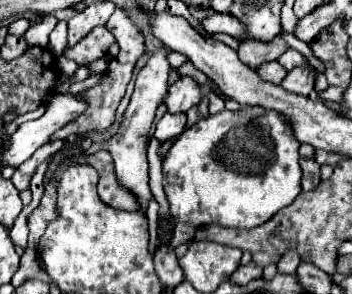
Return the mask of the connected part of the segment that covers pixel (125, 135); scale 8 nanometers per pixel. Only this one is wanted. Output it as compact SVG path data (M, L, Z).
M157 50L149 62L141 68L137 80L135 80L135 92L131 96L131 102L123 114L123 122L117 130L117 134L113 138L105 142L94 142L89 150L84 150L84 154L94 154L99 150L106 150L113 156L115 162L115 176L117 182L127 188L139 204L139 212L145 214L149 200L151 200L151 188L149 188L149 162L147 162L147 146L149 146L149 130L153 126L155 120L155 112L157 108L163 104L165 100L165 92L167 92L167 76L169 76L169 62L167 62L167 52L165 50Z

